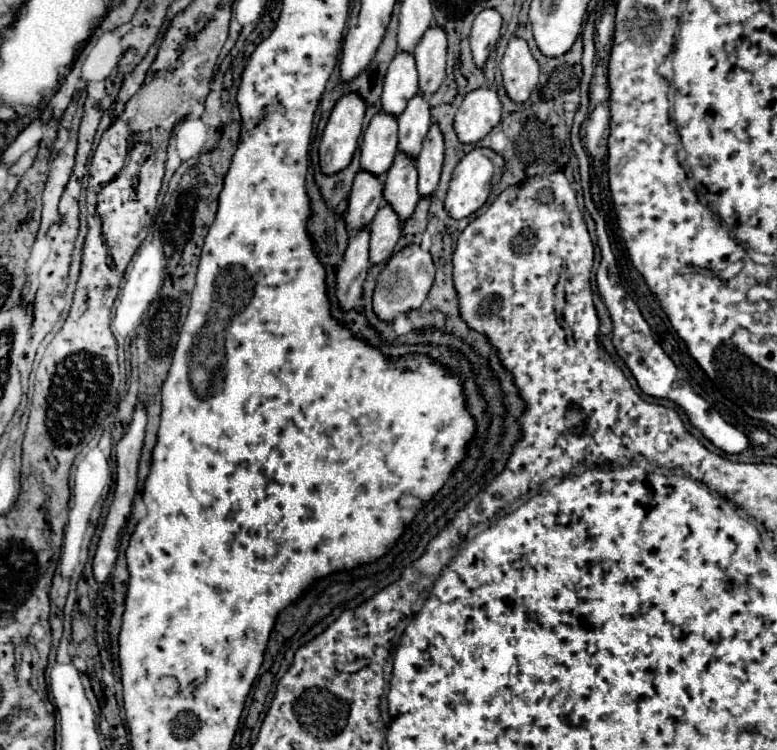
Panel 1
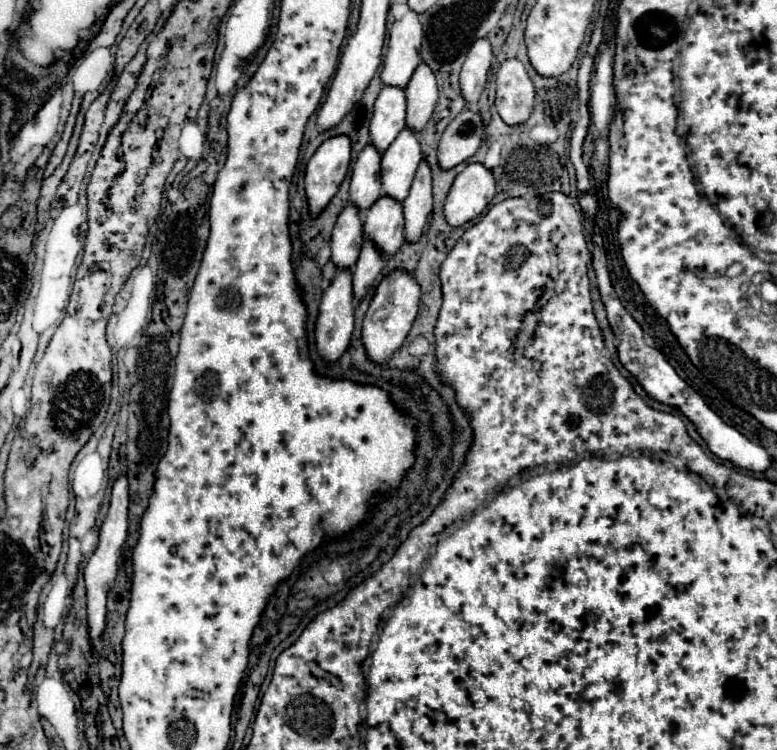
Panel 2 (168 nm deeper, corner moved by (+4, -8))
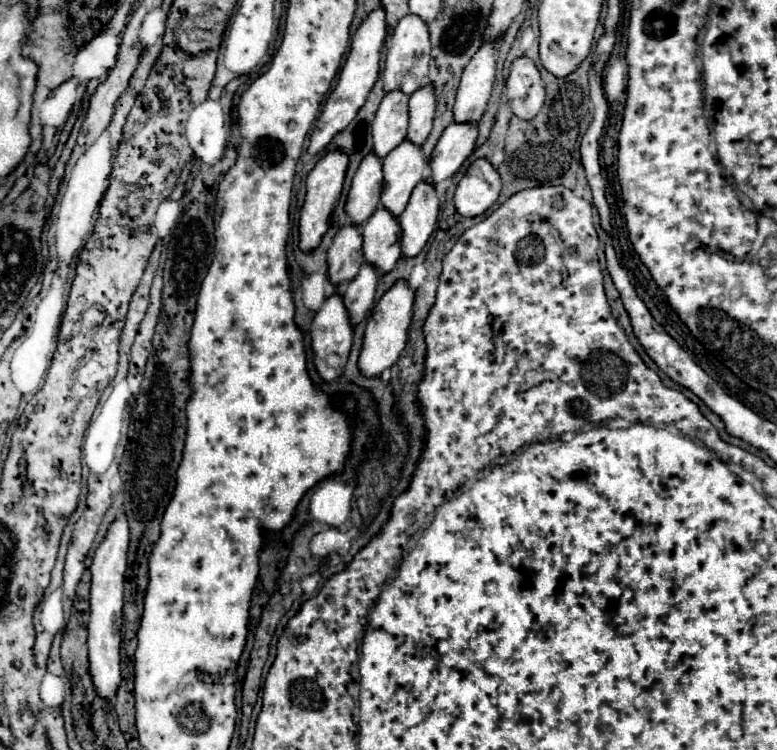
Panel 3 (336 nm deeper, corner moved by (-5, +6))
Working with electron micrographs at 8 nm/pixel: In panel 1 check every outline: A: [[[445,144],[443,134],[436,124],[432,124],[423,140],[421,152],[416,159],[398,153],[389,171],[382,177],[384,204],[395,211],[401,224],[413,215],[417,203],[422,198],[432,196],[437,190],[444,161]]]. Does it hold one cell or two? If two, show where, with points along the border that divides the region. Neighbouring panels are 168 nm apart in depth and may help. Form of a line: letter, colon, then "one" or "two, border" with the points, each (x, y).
A: two, border (416, 159), (416, 186), (418, 193), (422, 197)

